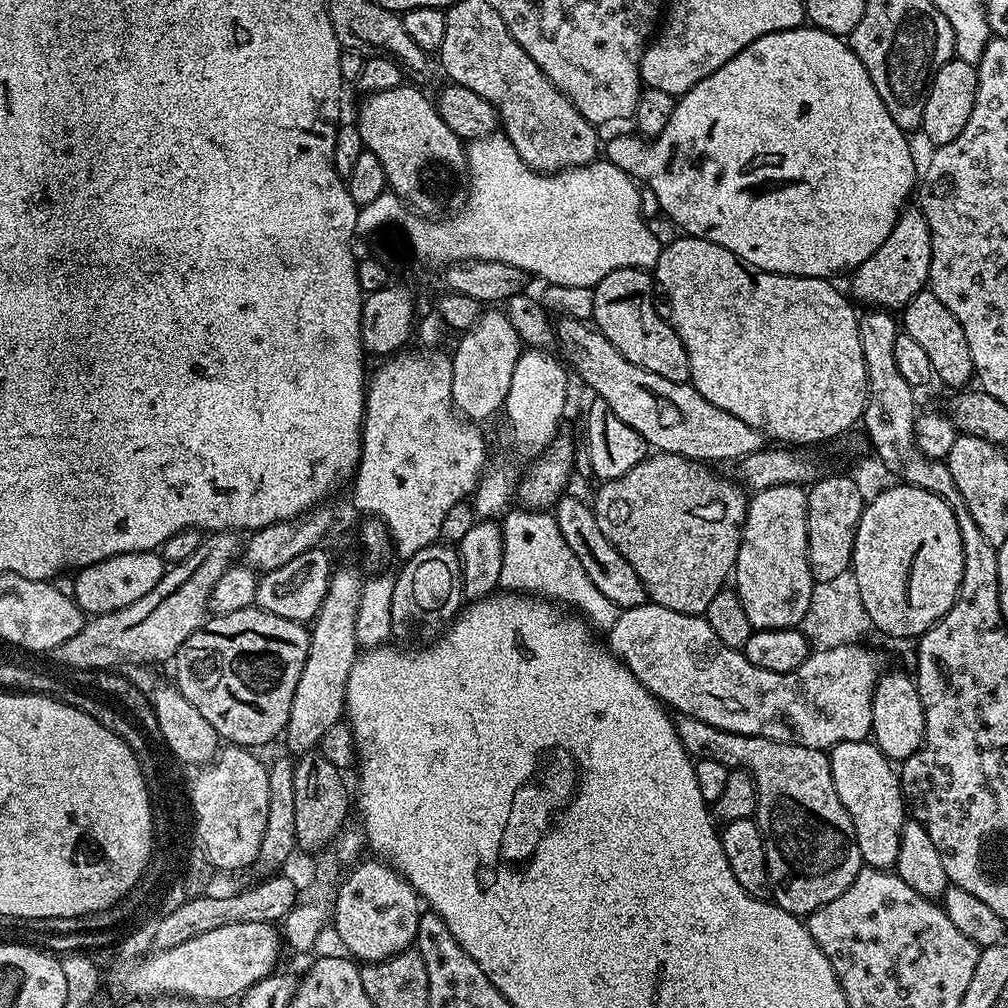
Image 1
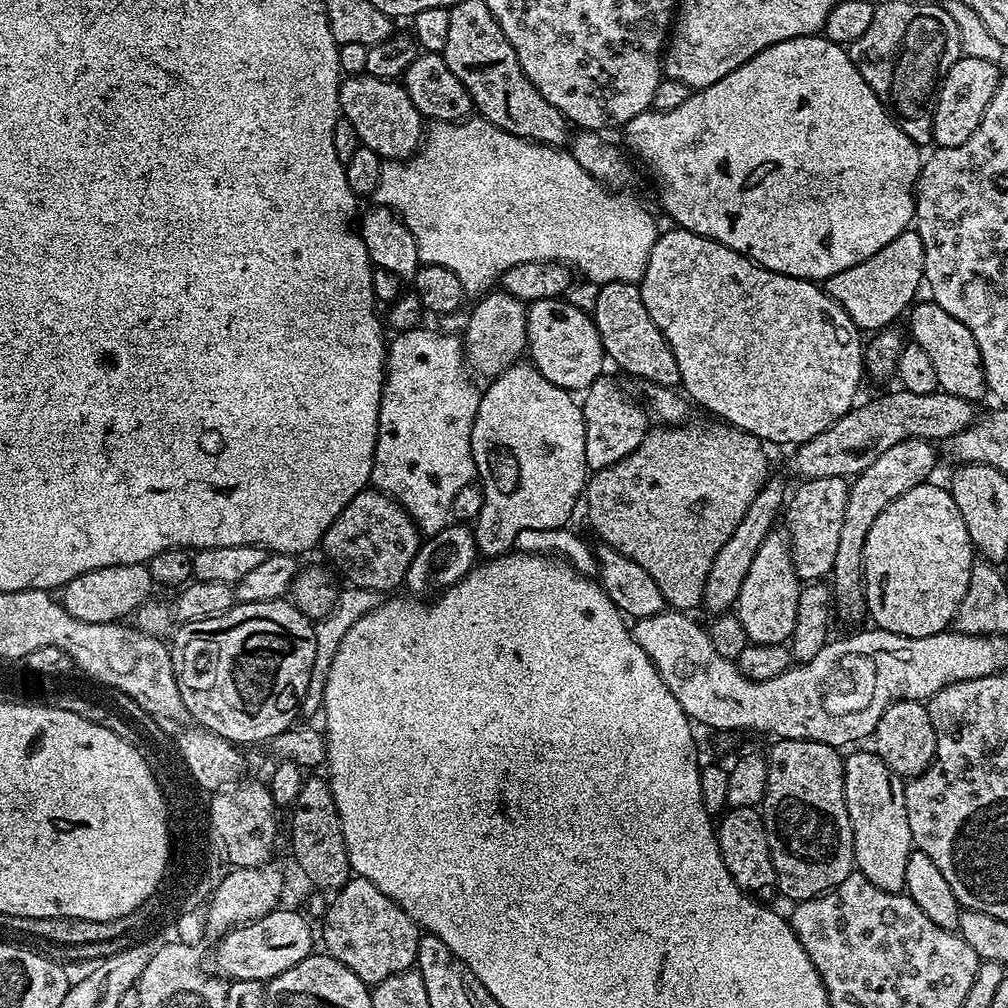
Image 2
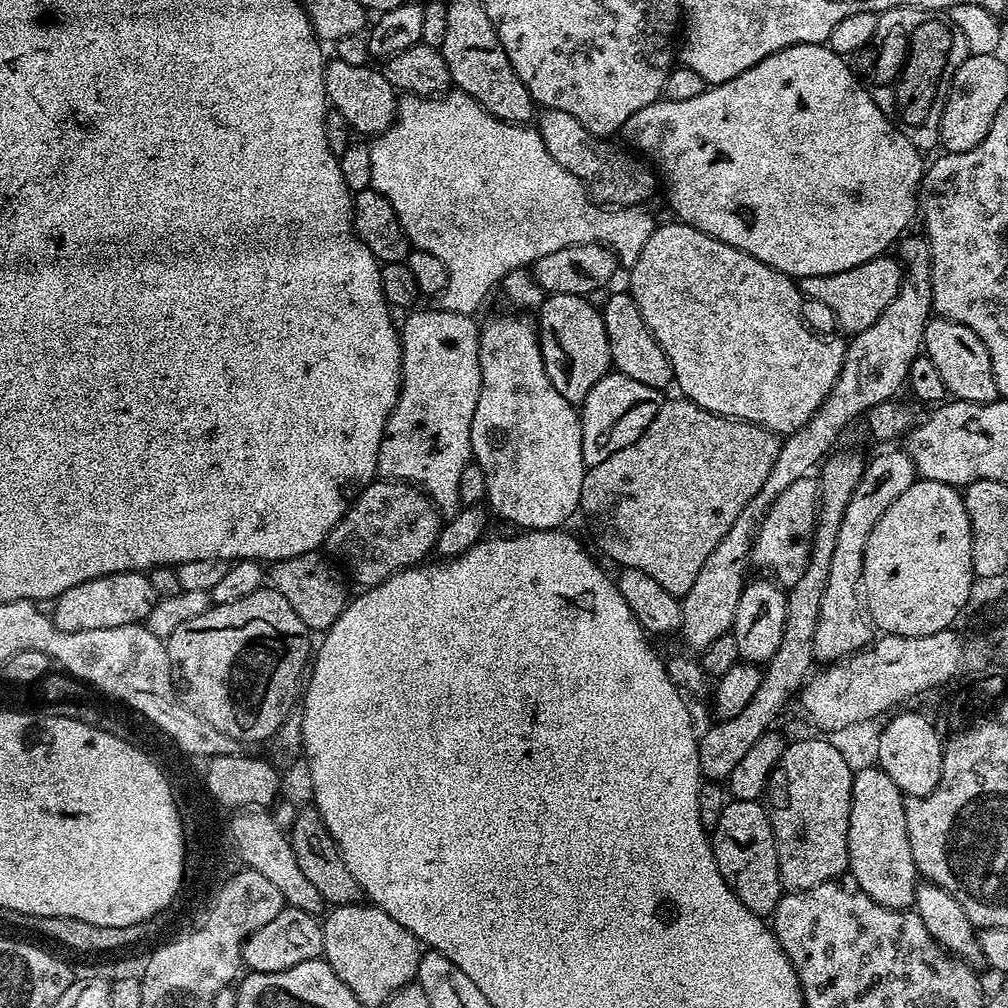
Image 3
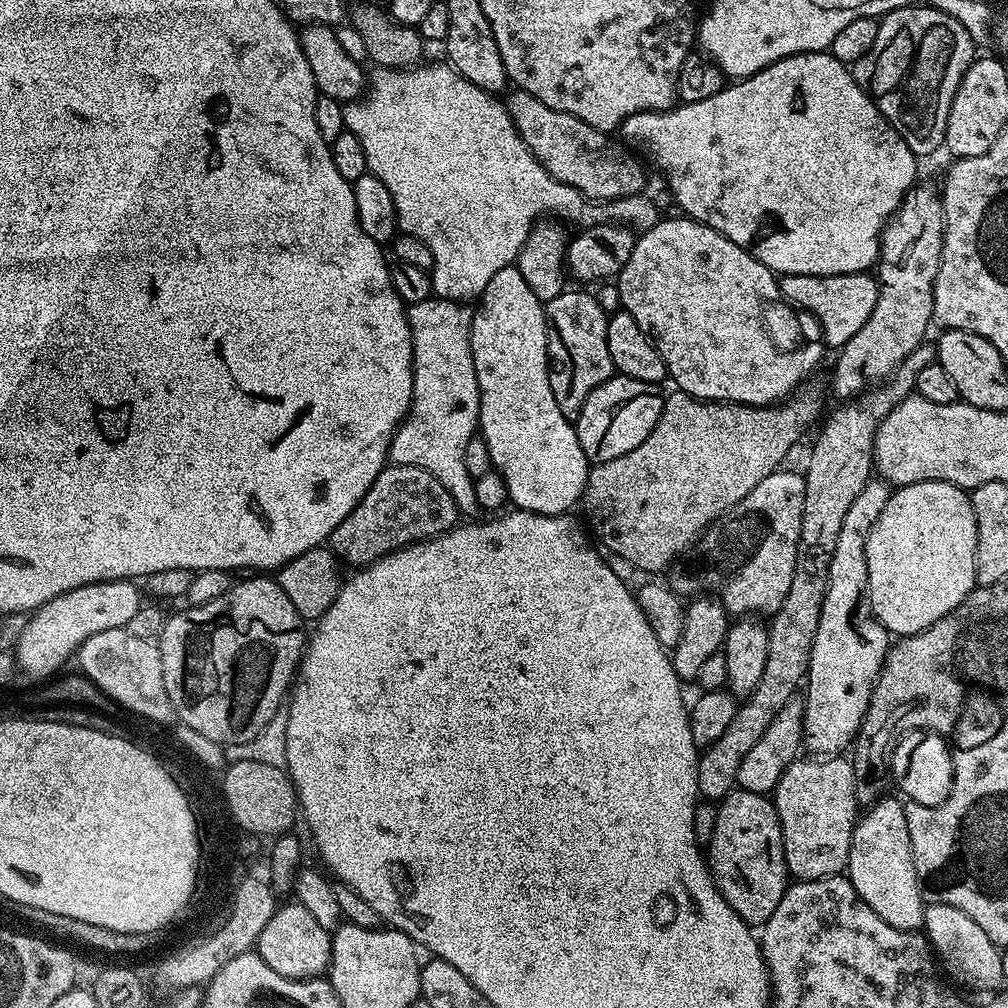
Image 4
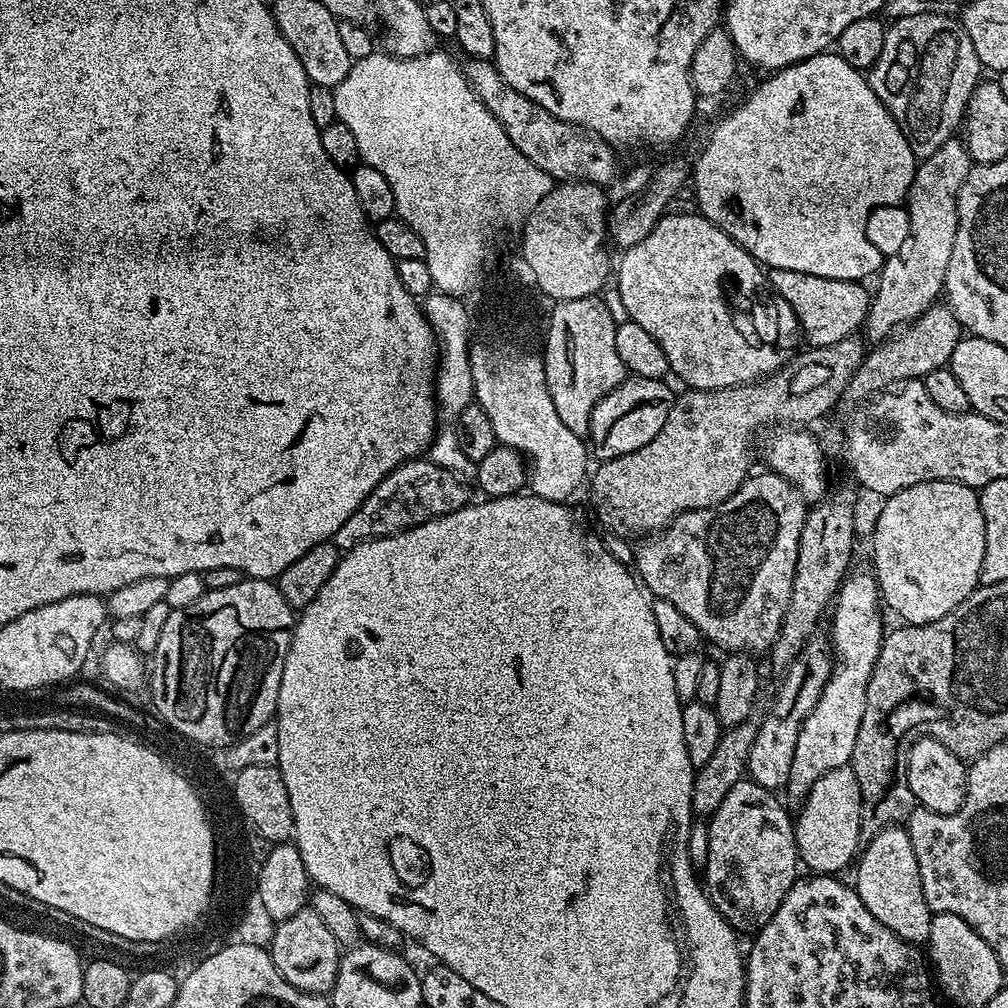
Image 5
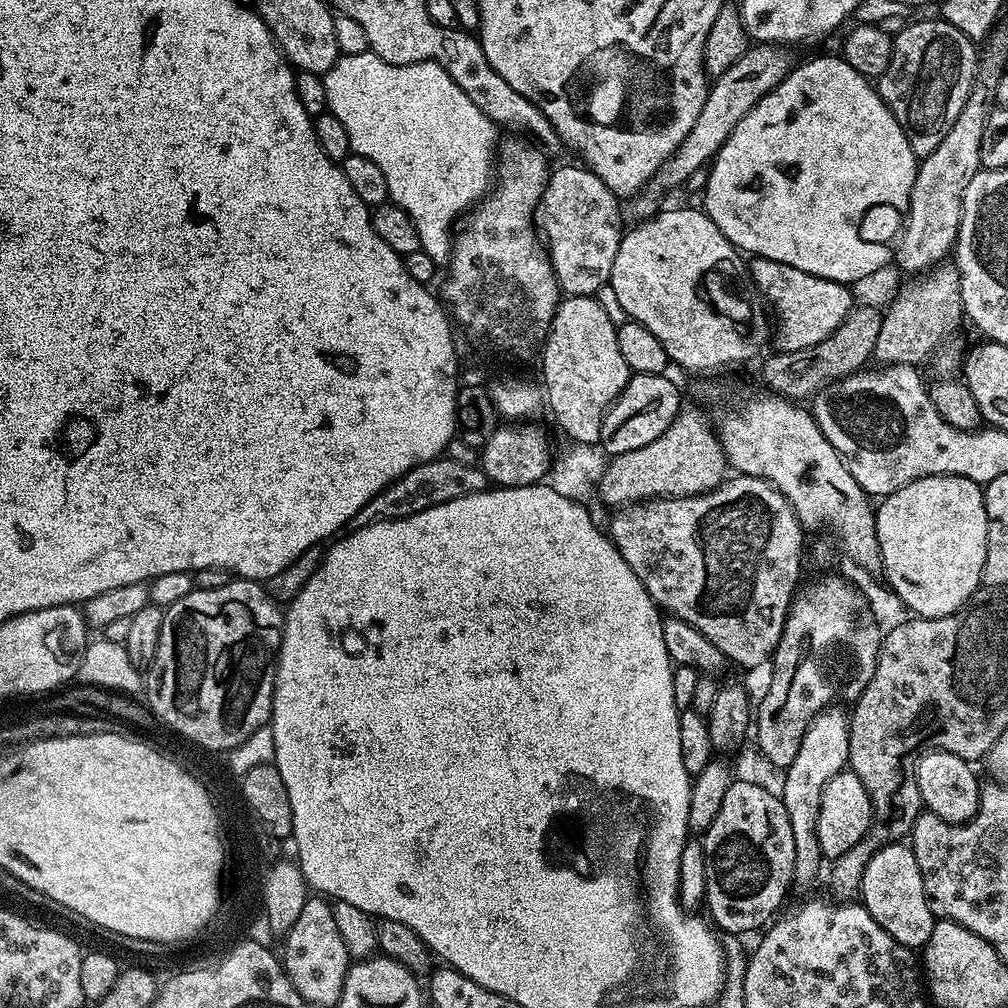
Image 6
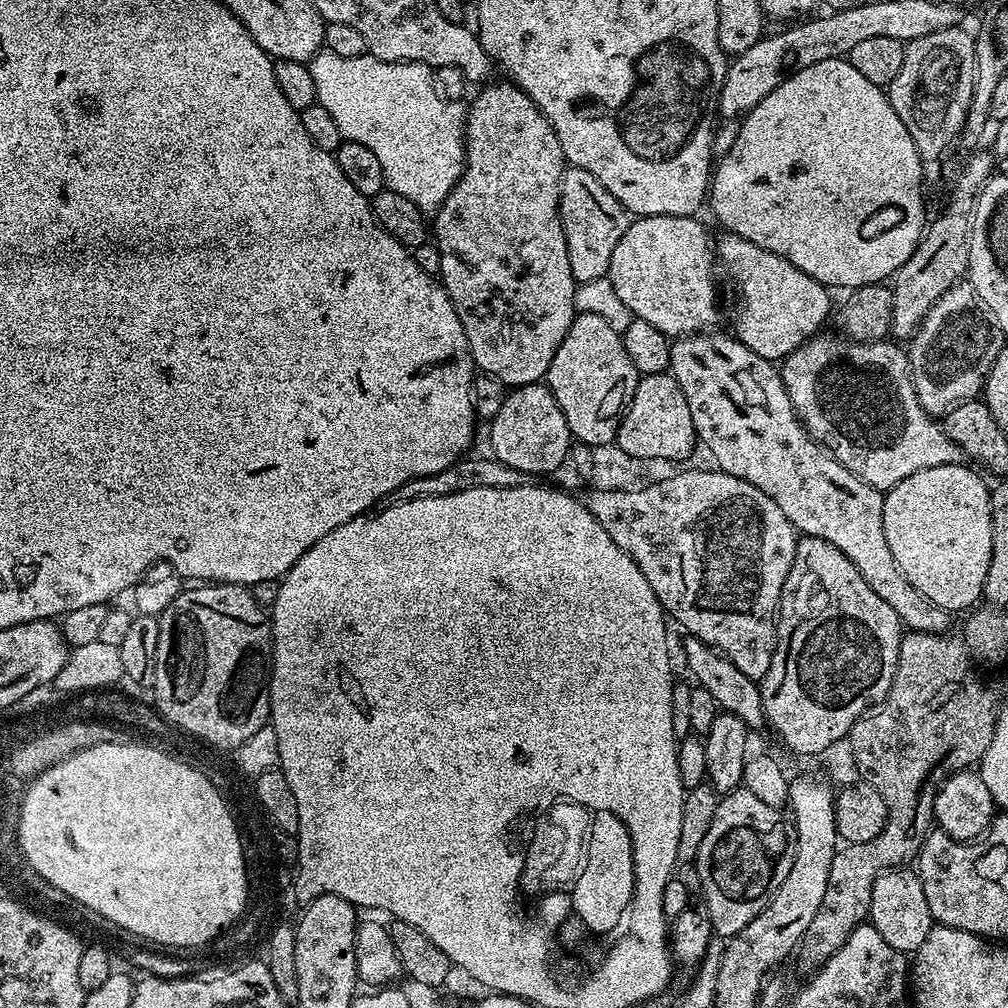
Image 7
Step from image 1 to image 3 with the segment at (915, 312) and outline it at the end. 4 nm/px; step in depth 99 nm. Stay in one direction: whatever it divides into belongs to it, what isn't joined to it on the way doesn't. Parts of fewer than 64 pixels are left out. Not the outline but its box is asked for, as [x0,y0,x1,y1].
[923,319,998,404]

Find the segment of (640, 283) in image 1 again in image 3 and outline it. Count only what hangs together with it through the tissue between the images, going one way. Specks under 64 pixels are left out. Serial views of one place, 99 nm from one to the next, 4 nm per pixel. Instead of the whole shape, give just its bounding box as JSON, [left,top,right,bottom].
[602,291,673,389]

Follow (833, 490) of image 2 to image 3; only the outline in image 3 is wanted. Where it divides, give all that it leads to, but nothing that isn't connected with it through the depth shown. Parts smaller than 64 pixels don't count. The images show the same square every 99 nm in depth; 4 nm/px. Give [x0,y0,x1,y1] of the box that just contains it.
[751,478,818,589]

